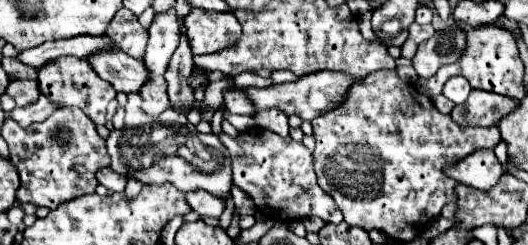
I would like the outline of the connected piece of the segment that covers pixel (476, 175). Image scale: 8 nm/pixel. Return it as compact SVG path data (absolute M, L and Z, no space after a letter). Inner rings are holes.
M479 149L459 159L455 165L445 167L445 175L451 175L459 183L467 183L477 189L491 189L503 175L503 167L493 151Z

